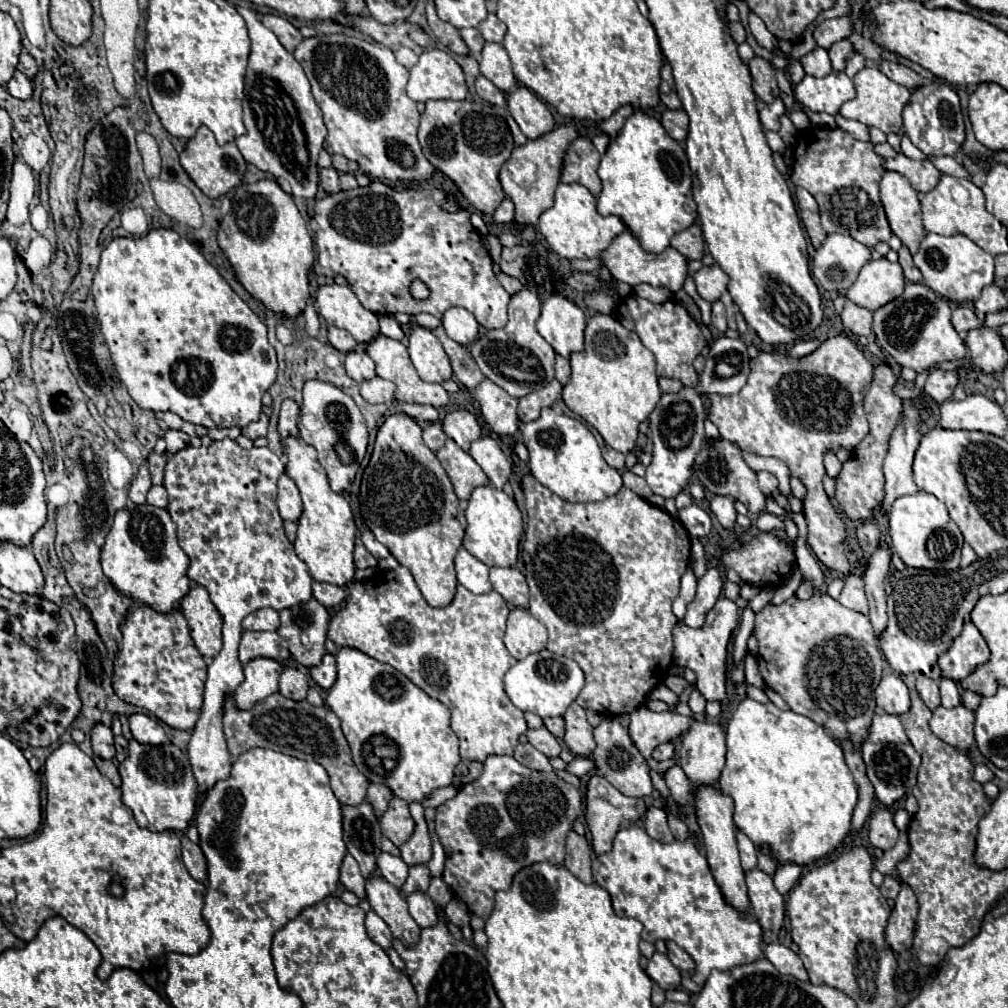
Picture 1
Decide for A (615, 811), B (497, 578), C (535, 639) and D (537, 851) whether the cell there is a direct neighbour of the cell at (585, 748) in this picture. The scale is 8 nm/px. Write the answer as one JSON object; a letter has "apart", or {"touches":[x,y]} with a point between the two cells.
{"A":"apart","B":"apart","C":"apart","D":"apart"}

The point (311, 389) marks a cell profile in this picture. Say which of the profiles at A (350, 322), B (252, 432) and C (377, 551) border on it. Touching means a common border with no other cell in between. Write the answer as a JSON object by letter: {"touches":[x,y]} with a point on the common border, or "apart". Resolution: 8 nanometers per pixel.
{"A":"apart","B":"apart","C":"apart"}

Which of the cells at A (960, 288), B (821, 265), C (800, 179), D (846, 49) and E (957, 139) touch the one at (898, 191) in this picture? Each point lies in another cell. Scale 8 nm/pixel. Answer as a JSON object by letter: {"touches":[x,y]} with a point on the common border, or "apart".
{"A":{"touches":[919,244]},"B":"apart","C":{"touches":[882,204]},"D":"apart","E":"apart"}

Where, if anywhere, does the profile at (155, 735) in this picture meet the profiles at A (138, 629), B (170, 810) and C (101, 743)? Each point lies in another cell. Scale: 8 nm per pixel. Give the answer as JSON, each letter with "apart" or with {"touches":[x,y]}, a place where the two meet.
{"A":{"touches":[156,717]},"B":{"touches":[148,744]},"C":"apart"}

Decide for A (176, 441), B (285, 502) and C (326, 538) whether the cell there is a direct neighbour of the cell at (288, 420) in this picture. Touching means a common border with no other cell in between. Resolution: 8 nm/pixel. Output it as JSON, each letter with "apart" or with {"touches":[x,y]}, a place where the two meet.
{"A":"apart","B":"apart","C":{"touches":[290,436]}}

